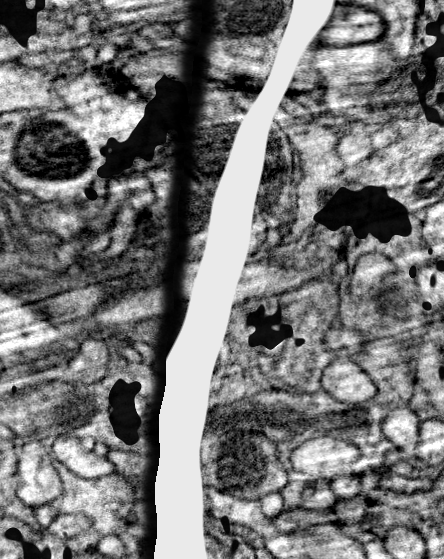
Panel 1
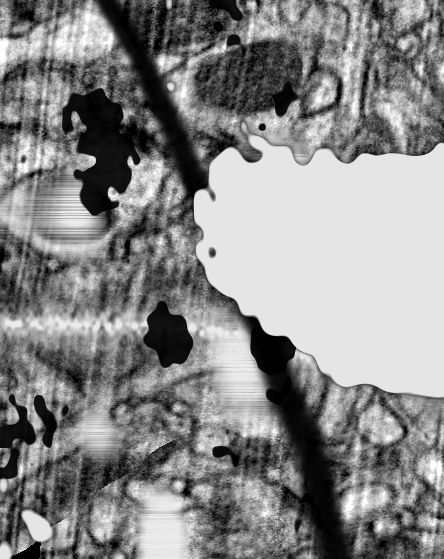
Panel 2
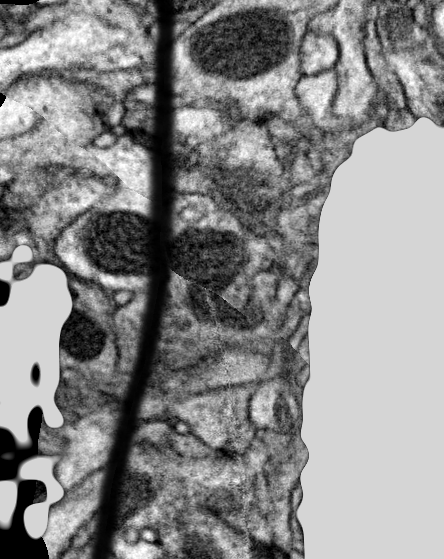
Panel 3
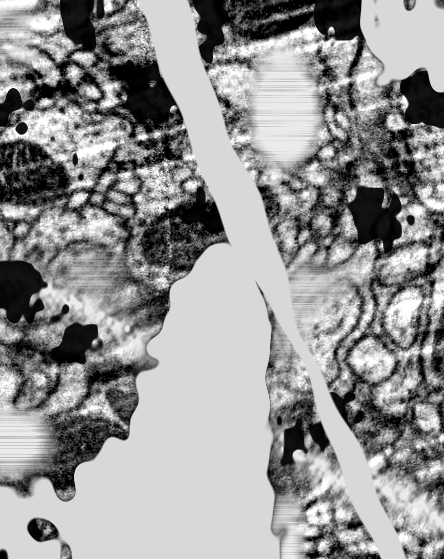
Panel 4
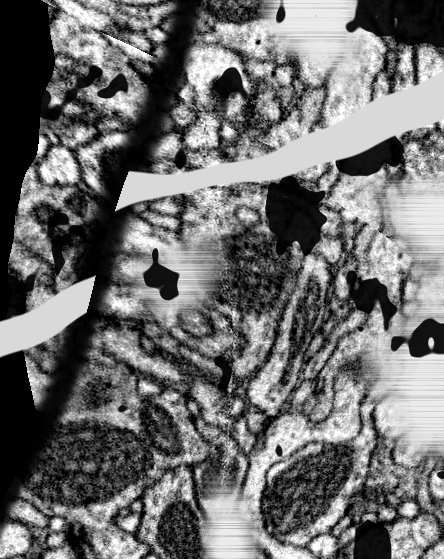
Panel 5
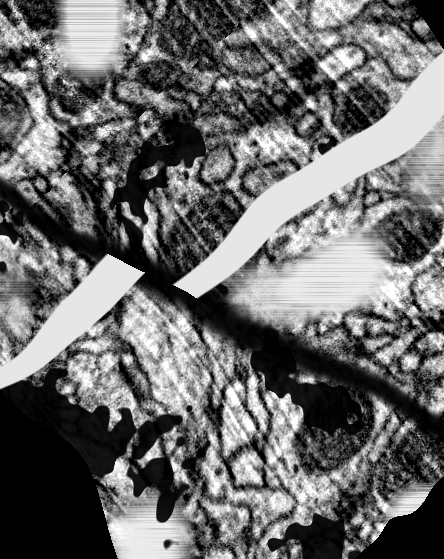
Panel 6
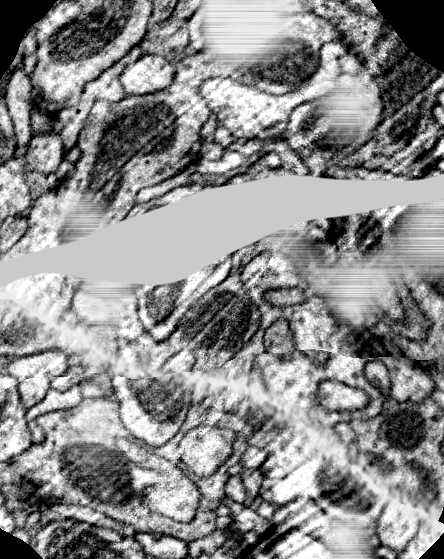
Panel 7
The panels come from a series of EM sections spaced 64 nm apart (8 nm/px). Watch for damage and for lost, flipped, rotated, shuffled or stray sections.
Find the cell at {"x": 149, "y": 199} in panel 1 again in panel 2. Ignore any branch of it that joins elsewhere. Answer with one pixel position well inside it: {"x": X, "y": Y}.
{"x": 158, "y": 243}

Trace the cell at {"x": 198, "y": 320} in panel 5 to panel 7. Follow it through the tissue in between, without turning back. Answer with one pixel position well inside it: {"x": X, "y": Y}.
{"x": 283, "y": 297}

